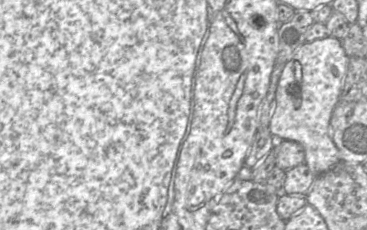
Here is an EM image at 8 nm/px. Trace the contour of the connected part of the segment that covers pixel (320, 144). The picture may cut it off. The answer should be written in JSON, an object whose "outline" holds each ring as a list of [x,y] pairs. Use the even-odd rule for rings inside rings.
{"outline":[[[326,37],[306,42],[299,47],[282,69],[278,82],[275,106],[269,124],[277,140],[292,140],[305,149],[305,164],[320,176],[342,162],[340,152],[330,136],[330,119],[340,102],[348,57],[341,40]]]}

